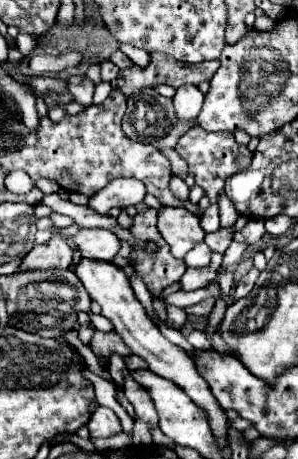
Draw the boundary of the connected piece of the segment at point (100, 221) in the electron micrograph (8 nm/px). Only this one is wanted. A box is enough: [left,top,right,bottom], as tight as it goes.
[42,193,136,247]

